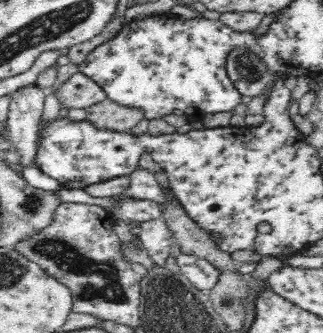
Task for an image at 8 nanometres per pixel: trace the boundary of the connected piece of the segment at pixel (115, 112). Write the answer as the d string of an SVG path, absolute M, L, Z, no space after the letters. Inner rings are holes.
M110 97L90 105L87 118L99 128L116 128L117 131L130 131L145 118L145 108L131 107L127 103L113 101Z

